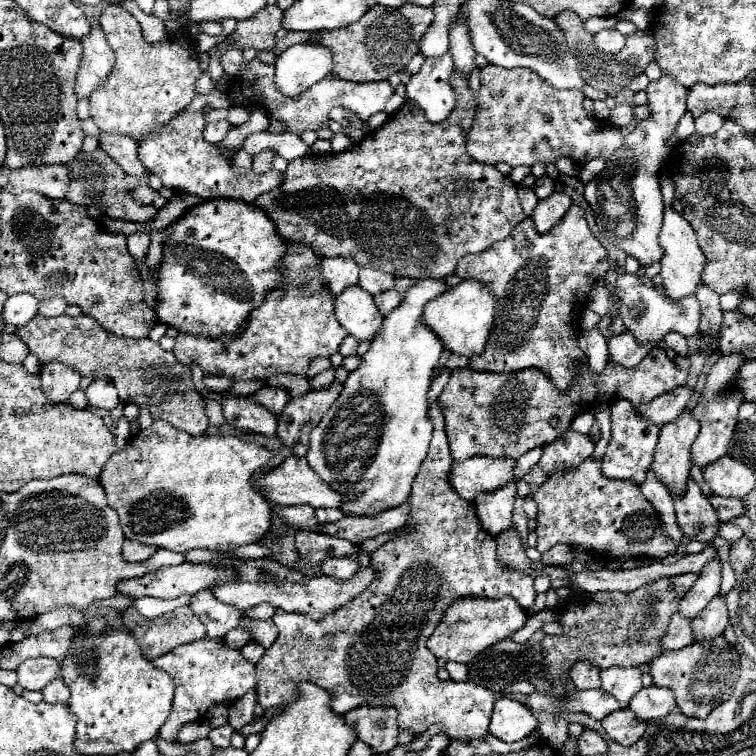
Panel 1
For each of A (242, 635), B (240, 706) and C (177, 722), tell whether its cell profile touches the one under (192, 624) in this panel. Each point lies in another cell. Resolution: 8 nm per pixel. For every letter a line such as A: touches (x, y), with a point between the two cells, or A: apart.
A: apart
B: apart
C: touches (177, 647)

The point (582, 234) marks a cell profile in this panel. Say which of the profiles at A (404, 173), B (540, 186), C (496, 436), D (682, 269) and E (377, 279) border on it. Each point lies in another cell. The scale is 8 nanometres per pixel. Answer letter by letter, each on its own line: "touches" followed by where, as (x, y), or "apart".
A: touches (489, 247)
B: apart
C: touches (535, 370)
D: apart
E: apart

